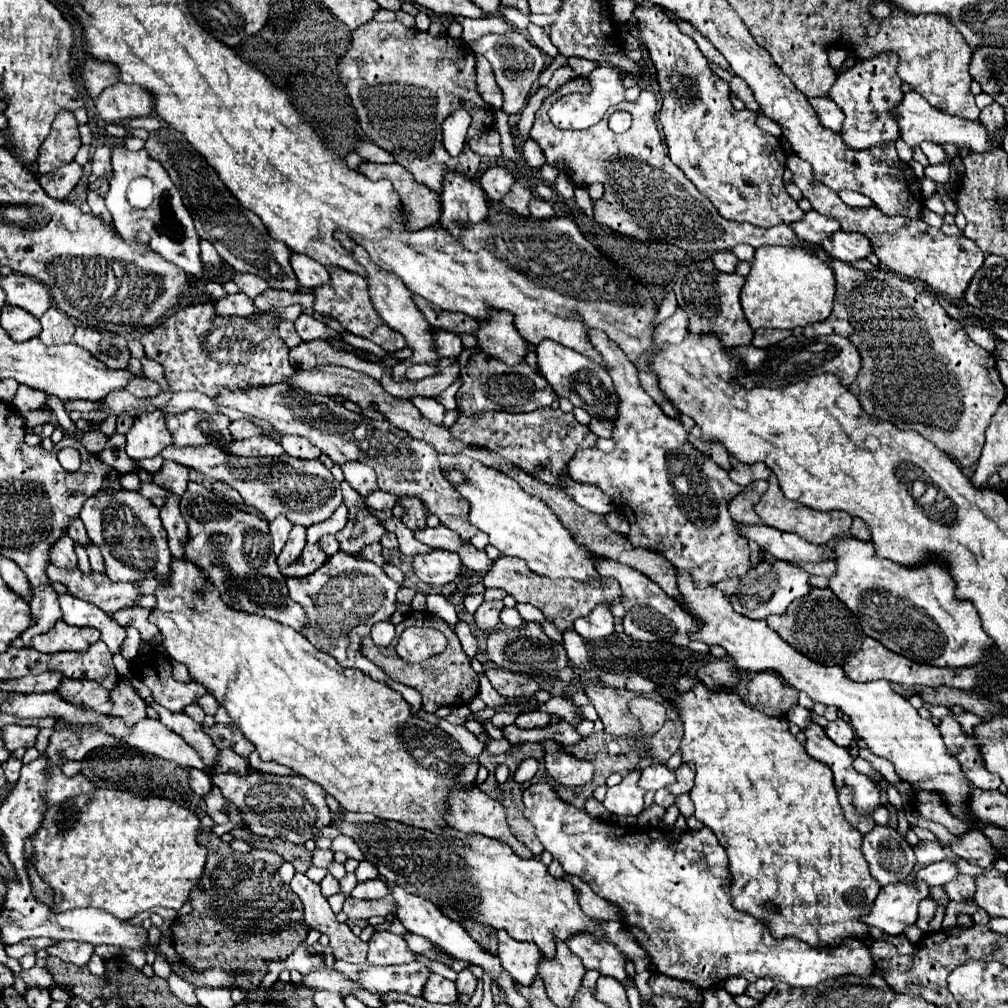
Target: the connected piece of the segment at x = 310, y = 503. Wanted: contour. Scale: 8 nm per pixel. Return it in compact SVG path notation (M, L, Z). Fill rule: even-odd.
M212 443L202 447L170 445L162 451L162 457L192 467L194 471L214 481L230 485L242 495L246 505L258 509L268 521L272 521L280 513L286 515L294 525L310 527L312 523L326 521L330 517L330 511L336 511L342 505L340 483L334 481L330 469L320 459L296 459L284 453L274 463L262 463L260 457L238 457L222 451Z

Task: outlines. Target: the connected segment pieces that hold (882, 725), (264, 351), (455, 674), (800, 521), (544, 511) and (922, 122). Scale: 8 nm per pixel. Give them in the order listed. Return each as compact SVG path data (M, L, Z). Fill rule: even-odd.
M676 571L676 585L682 607L694 617L696 625L700 627L696 633L690 633L694 641L702 641L710 647L720 645L728 651L728 655L740 669L776 671L786 679L788 685L808 693L812 701L842 709L850 717L856 735L866 741L872 753L892 761L902 781L908 781L912 785L916 783L922 789L940 793L954 815L966 815L964 801L970 793L970 781L962 773L958 759L950 757L944 749L938 727L930 719L922 719L918 711L908 703L908 699L896 693L888 681L856 683L848 679L840 665L828 667L808 659L806 655L790 647L772 627L768 627L766 621L752 621L736 613L730 605L730 597L724 595L722 589L718 589L716 585L698 587L692 575L686 571Z
M212 303L190 305L172 313L166 321L156 325L156 329L142 335L140 341L144 345L146 357L158 361L164 367L170 391L200 391L208 397L216 397L220 387L246 389L250 385L272 385L294 373L294 367L288 361L290 349L280 339L278 329L268 329L268 325L248 325L244 317L220 317L212 309Z
M410 611L406 615L406 619L396 625L396 635L400 635L410 625L418 625L418 627L422 625L422 627L434 627L434 629L438 629L448 639L448 645L446 645L444 653L438 653L438 655L426 659L420 665L410 665L410 663L406 663L404 659L398 657L398 653L394 649L396 647L396 639L388 647L376 647L370 637L364 637L362 639L362 653L364 653L364 657L370 659L374 665L378 665L384 673L388 673L390 679L396 679L396 681L400 681L400 683L404 683L408 687L418 689L422 693L422 709L426 713L436 713L442 705L446 705L446 707L468 705L474 699L474 695L478 693L478 675L470 667L470 659L464 653L458 637L450 629L450 625L444 619L440 619L440 617L436 617L436 615L428 613L428 611L422 611L422 613L420 611Z
M774 475L768 477L768 491L760 497L754 511L756 511L756 515L760 517L762 523L766 523L770 527L776 527L780 531L796 533L796 535L800 535L806 541L816 543L816 545L824 545L824 543L830 543L836 537L846 535L850 531L850 523L852 523L852 517L846 511L816 511L816 509L806 507L806 505L788 501L784 497L780 485L778 485L778 479Z
M478 461L470 467L460 467L460 473L464 475L464 481L456 483L454 489L464 501L470 503L470 523L486 533L490 543L500 549L502 555L520 557L534 573L546 577L572 577L576 581L598 579L592 563L592 551L572 541L572 535L564 529L548 505L544 505L544 501L524 493L512 477Z
M908 91L904 93L904 101L894 109L894 115L898 117L898 125L900 125L900 137L910 145L910 147L918 147L922 141L932 141L932 143L954 143L958 149L966 147L970 153L986 153L992 151L996 147L1002 147L1004 135L1006 135L1006 127L1000 127L992 141L988 139L990 133L986 131L986 127L980 121L966 121L962 117L952 117L946 115L942 111L938 111L936 107L932 107L920 93L916 91Z

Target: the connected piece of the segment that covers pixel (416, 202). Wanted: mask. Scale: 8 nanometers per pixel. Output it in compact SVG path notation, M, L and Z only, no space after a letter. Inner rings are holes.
M364 161L356 171L360 171L364 177L378 181L388 179L392 181L396 193L400 195L400 207L404 209L404 225L410 231L426 229L438 223L440 219L440 199L436 193L428 191L428 187L414 181L412 173L408 173L398 163L368 163Z

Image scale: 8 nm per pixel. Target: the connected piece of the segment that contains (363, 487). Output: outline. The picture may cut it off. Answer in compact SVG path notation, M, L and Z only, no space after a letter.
M348 463L342 467L346 481L352 485L354 491L358 491L362 497L368 497L372 491L378 489L376 485L376 475L372 473L372 469L368 469L368 465L360 465L360 463Z

